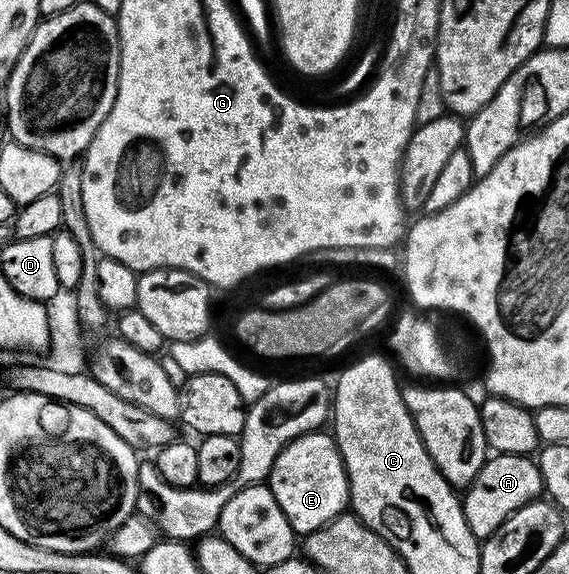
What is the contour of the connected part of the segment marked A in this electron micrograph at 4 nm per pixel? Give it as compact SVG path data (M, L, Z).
M497 453L489 457L472 485L463 495L464 515L477 540L485 540L507 521L516 510L539 499L545 489L544 476L539 465L523 454Z

